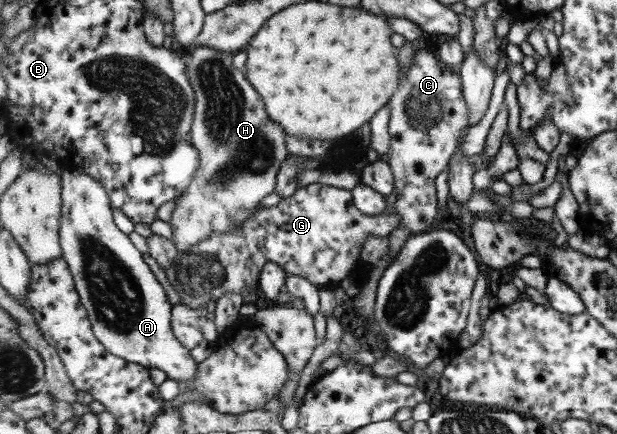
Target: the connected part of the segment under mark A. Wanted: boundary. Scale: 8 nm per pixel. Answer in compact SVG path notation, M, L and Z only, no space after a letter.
M73 168L64 177L64 205L60 223L60 242L62 257L67 261L74 279L80 300L87 308L92 320L93 331L97 339L113 352L113 355L133 363L164 371L175 381L185 382L188 389L183 395L178 394L174 399L164 401L161 412L167 408L181 407L185 403L199 402L196 393L197 361L190 358L189 348L177 339L172 328L172 307L165 293L165 287L157 281L153 271L143 259L143 253L131 243L129 234L123 233L113 221L112 199L101 181L93 179L88 172Z

